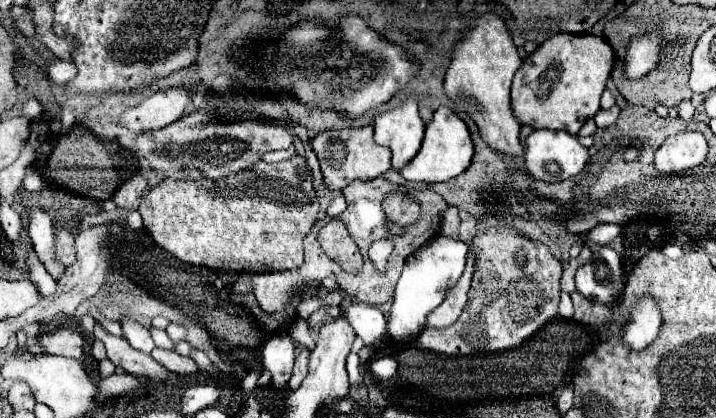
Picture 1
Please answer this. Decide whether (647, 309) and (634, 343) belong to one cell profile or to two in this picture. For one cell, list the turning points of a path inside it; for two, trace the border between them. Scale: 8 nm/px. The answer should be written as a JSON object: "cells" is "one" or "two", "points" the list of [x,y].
{"cells":"one","points":[[643,326]]}

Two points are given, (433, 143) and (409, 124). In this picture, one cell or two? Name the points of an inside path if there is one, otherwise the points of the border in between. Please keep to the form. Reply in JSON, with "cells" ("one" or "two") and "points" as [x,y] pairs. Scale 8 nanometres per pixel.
{"cells":"two","points":[[399,172],[419,152],[419,149],[421,148],[421,143],[424,139],[426,125]]}

